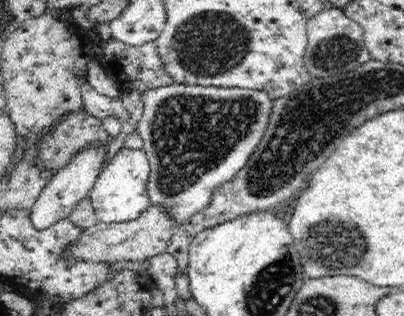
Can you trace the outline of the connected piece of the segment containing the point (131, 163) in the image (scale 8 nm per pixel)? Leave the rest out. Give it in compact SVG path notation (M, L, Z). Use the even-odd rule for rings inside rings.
M121 144L119 150L111 156L90 190L91 201L98 220L119 222L135 218L145 207L150 205L149 176L151 165L145 149L137 150Z

